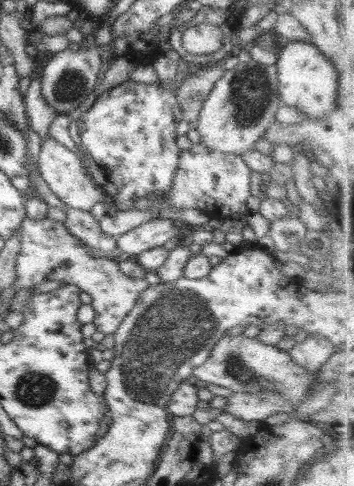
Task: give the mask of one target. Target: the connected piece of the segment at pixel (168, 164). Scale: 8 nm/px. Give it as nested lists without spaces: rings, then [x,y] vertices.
[[[125,81],[111,87],[108,91],[98,94],[94,104],[79,116],[78,131],[82,140],[83,152],[80,161],[85,173],[94,180],[119,211],[132,209],[135,200],[146,195],[166,193],[172,185],[174,174],[178,169],[180,149],[176,144],[178,125],[182,120],[182,112],[174,89],[160,83],[148,84]]]

